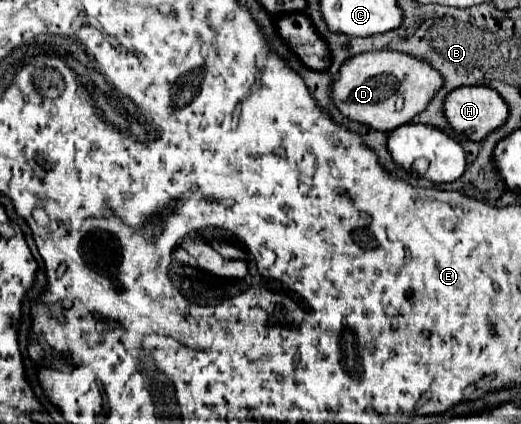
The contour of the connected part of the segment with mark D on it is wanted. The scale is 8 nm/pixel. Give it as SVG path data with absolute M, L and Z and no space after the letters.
M378 50L358 54L344 62L340 80L332 84L332 98L344 116L368 124L374 130L390 132L420 114L440 88L442 76L426 60L392 50Z

